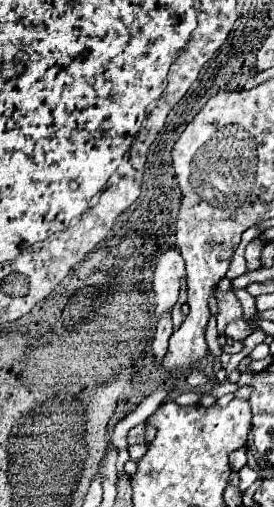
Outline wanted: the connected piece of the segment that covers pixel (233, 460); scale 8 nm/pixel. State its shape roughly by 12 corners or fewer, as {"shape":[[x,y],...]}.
{"shape":[[246,447],[229,455],[232,471],[238,472],[247,463]]}

